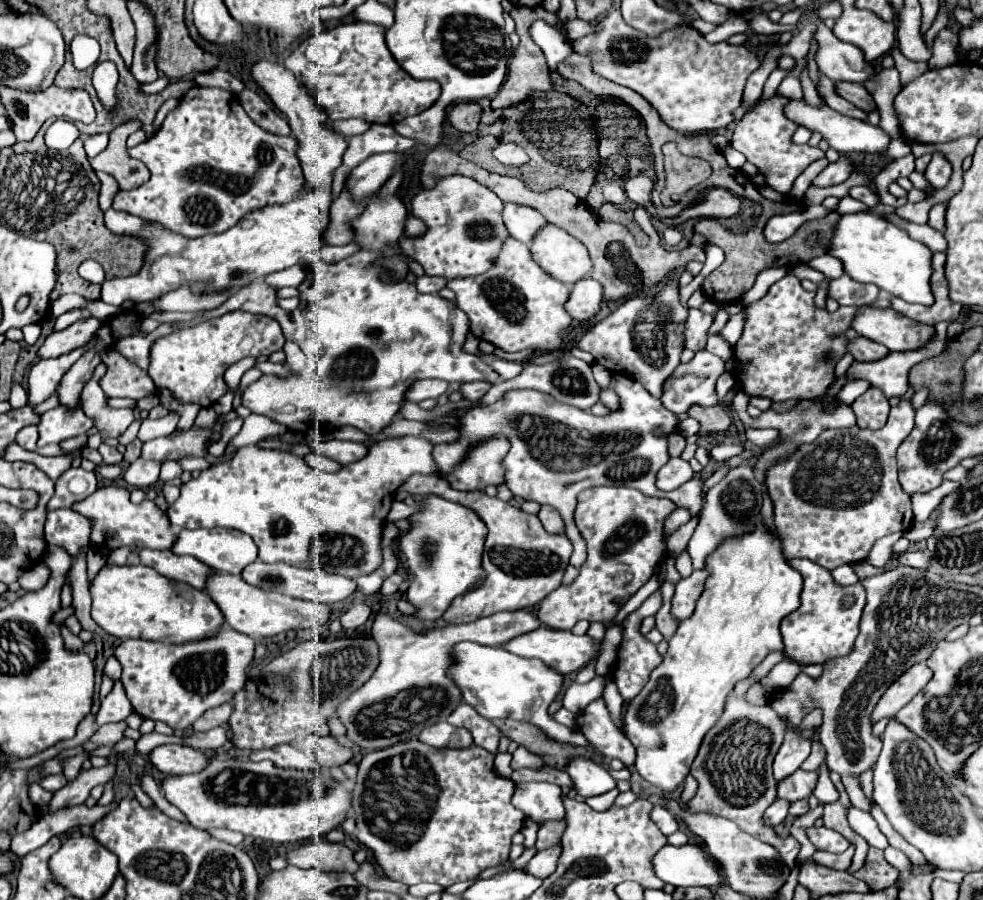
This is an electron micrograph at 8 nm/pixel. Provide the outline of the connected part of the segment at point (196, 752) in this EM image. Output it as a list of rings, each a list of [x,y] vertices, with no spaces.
[[[160,745],[150,753],[150,761],[166,775],[200,773],[210,763],[204,751],[186,745]]]

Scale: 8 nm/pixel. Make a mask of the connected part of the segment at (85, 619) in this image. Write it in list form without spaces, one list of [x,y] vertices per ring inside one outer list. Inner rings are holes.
[[[78,557],[72,563],[72,571],[68,575],[70,585],[72,585],[72,595],[74,595],[74,607],[76,607],[76,617],[82,623],[82,629],[96,629],[94,619],[90,617],[90,591],[88,591],[88,581],[86,581],[86,557]]]

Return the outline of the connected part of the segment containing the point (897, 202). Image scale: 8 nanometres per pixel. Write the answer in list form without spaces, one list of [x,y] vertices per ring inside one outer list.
[[[912,153],[899,159],[895,159],[885,166],[876,176],[876,189],[880,193],[880,199],[884,205],[902,207],[906,203],[906,197],[894,197],[888,191],[888,185],[895,182],[899,177],[908,177],[915,170],[915,157]]]

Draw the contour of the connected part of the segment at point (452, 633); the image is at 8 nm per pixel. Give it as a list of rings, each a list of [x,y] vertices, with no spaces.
[[[524,609],[494,613],[472,623],[442,625],[426,633],[416,633],[398,619],[378,613],[374,617],[372,637],[380,645],[380,665],[374,675],[338,707],[338,717],[346,725],[348,737],[356,745],[372,751],[416,739],[422,729],[446,721],[448,715],[464,703],[462,691],[448,677],[448,669],[454,663],[452,649],[456,643],[474,641],[500,647],[504,645],[502,641],[510,641],[538,627],[542,627],[542,623]]]

